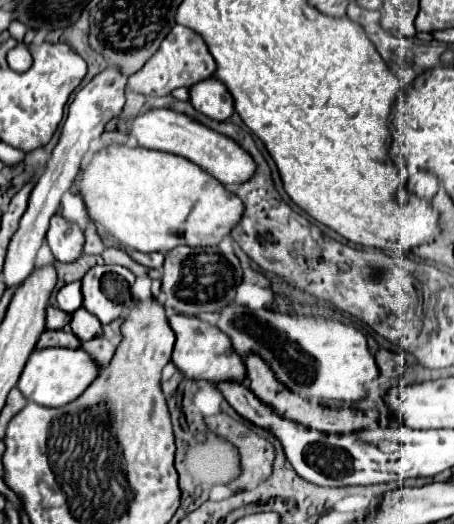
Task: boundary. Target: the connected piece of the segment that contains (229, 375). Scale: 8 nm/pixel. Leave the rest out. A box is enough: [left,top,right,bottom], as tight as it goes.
[169,314,245,384]

